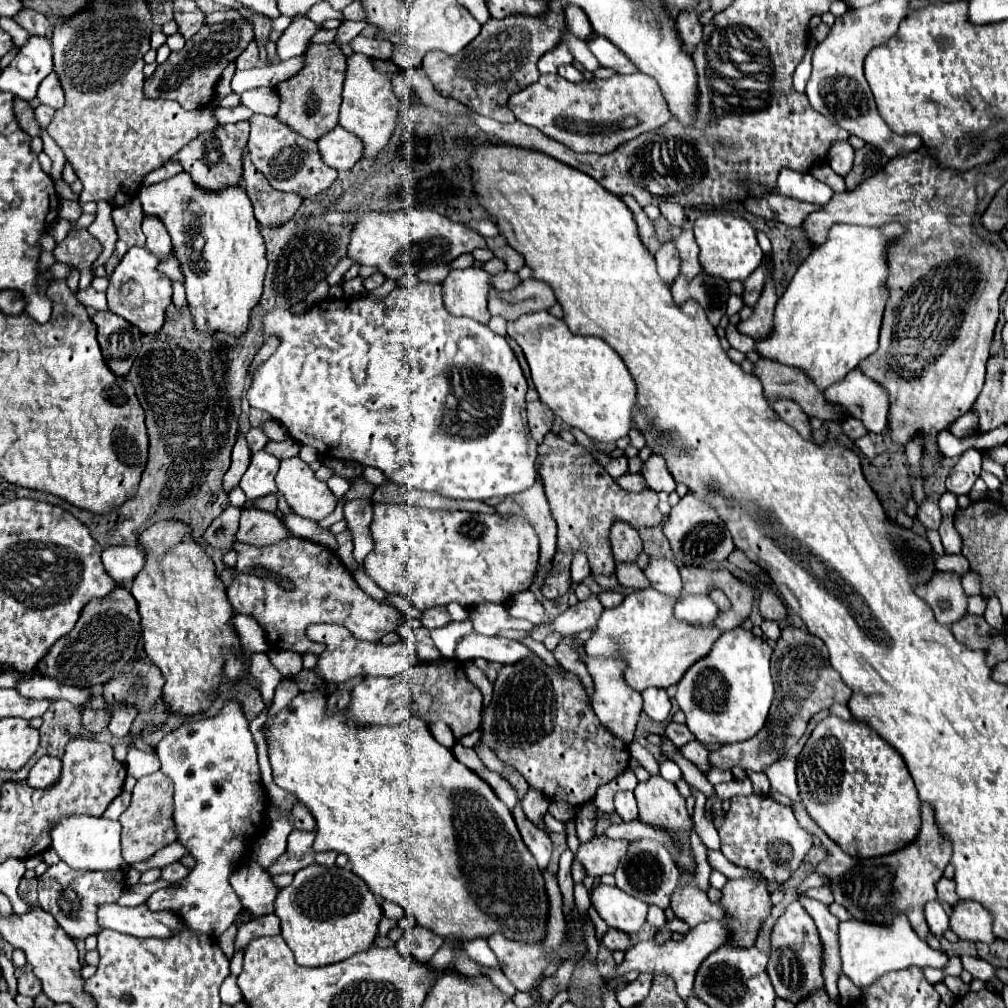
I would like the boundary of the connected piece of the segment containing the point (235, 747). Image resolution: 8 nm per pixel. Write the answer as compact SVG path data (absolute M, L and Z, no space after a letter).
M228 701L224 709L210 719L192 721L176 731L168 733L156 747L156 753L162 761L162 773L166 773L174 781L174 821L178 831L178 841L190 849L190 855L196 857L198 865L190 871L190 877L182 881L180 887L168 887L154 891L146 907L150 911L174 911L182 913L182 919L190 921L188 925L198 933L210 933L210 937L220 937L236 919L236 913L242 909L242 903L234 889L228 883L230 871L234 871L240 863L248 861L250 849L254 845L258 827L265 824L260 819L266 809L266 789L262 785L256 745L252 733L248 729L248 721L236 701Z

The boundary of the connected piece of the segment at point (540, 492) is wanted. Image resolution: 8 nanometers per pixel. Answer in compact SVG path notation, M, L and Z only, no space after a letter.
M536 475L536 481L530 489L518 493L514 497L506 497L494 509L496 509L496 513L502 513L502 515L526 517L526 521L536 529L536 533L540 537L540 563L546 563L554 557L554 551L556 551L556 521L550 513L540 475Z

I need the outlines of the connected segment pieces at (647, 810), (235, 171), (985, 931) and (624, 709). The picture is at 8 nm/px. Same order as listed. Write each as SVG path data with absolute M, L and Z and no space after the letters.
M660 775L650 777L646 783L638 783L638 787L634 789L636 801L638 801L638 819L646 821L646 825L652 825L656 829L664 829L674 837L674 845L676 845L676 853L674 853L674 861L676 865L682 869L682 873L692 875L696 869L696 859L690 847L690 831L692 831L692 817L686 811L684 805L684 797L678 793L678 789L674 787L674 783L664 781Z
M238 121L232 125L222 125L218 133L206 133L206 137L198 137L198 141L190 141L182 151L178 151L172 159L180 161L184 171L190 173L190 179L206 189L206 191L220 191L226 187L240 185L242 179L242 153L248 141L248 125L246 121Z
M958 899L958 903L954 903L950 915L950 929L960 939L982 943L994 941L990 913L978 901L972 899Z
M584 655L584 663L586 669L594 681L594 693L592 693L592 709L598 715L598 719L602 721L602 725L606 725L612 733L618 733L618 737L622 737L622 741L632 743L632 735L636 729L636 723L640 719L642 713L642 695L638 691L634 691L632 687L628 687L628 683L624 681L624 671L626 671L626 661L616 659L616 657L592 657L592 655Z

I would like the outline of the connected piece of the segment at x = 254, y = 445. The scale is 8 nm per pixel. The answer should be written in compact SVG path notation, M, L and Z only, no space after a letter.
M250 429L250 431L246 433L246 437L248 437L248 445L250 445L252 451L264 449L264 445L270 441L262 429Z

